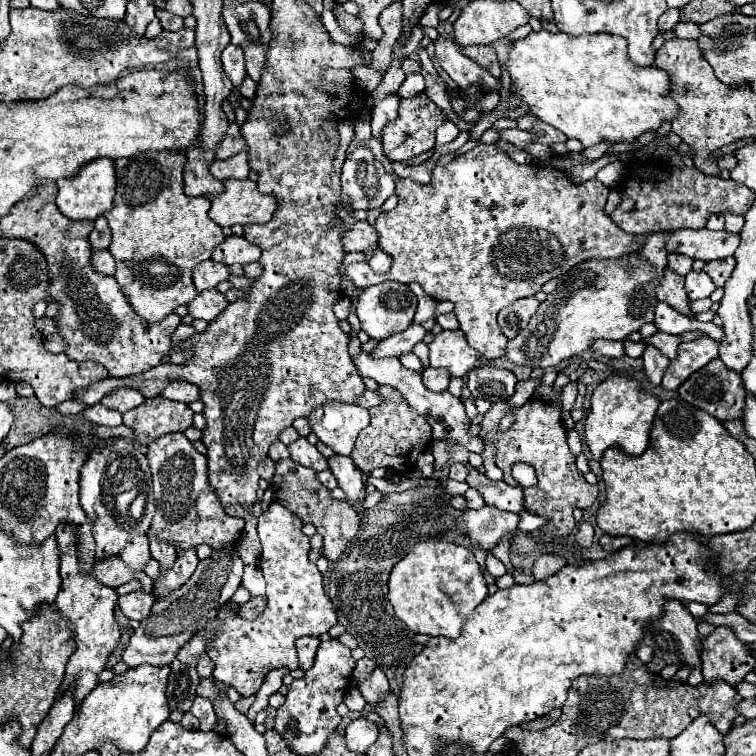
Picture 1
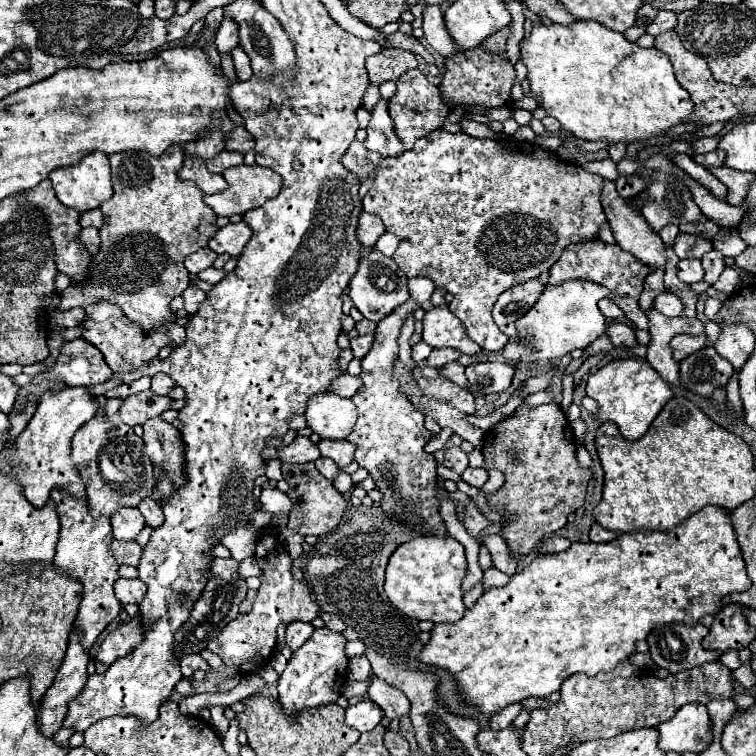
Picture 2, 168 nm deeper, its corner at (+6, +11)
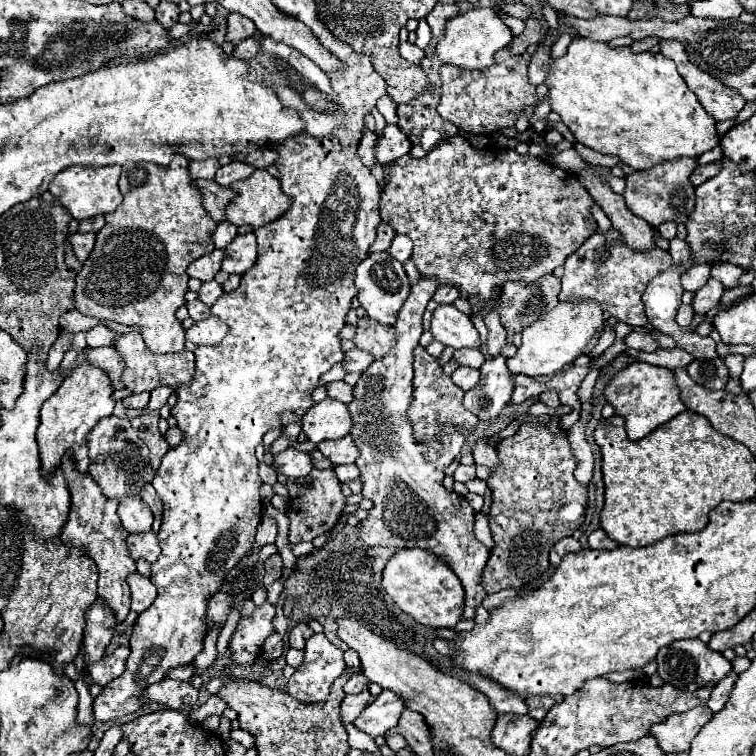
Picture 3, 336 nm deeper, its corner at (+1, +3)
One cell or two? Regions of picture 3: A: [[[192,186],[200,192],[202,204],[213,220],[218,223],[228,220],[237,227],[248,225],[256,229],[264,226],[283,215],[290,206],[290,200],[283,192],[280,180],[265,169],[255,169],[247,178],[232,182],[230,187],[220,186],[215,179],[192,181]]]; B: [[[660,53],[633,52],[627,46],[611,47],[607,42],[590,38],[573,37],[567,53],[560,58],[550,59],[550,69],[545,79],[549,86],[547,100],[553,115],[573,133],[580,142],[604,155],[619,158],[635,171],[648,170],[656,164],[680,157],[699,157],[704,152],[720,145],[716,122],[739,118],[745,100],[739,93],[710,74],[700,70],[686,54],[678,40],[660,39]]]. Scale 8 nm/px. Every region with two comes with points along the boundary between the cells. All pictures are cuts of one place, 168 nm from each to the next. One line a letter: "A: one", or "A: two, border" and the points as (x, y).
A: two, border (230, 187), (234, 195), (224, 208), (226, 219)
B: two, border (659, 53), (662, 53), (674, 63), (688, 89), (706, 112), (716, 121)

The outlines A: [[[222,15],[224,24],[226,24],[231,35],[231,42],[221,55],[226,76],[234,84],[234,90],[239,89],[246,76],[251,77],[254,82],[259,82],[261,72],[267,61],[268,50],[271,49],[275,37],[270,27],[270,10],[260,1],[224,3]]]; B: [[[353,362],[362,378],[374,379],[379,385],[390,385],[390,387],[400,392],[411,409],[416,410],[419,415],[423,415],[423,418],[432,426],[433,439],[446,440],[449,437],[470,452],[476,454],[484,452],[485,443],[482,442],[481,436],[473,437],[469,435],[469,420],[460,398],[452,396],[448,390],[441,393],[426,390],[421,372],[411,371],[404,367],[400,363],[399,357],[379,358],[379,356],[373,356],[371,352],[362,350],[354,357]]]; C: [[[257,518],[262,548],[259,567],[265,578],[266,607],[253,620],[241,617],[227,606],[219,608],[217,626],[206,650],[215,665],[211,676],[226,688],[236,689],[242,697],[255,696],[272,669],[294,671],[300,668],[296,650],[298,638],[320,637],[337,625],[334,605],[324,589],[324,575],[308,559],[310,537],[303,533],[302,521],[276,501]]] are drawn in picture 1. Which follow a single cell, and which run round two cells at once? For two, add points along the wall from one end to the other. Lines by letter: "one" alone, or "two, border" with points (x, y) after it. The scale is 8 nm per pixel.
A: two, border (231, 41), (241, 49), (247, 75)
B: one
C: one

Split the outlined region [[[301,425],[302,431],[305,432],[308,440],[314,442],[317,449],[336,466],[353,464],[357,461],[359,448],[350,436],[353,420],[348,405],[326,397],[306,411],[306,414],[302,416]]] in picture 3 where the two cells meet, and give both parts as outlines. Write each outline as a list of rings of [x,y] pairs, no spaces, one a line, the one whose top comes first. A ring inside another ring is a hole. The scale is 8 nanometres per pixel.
[[[326,397],[306,411],[306,414],[302,416],[301,425],[302,431],[305,432],[308,440],[318,445],[325,440],[338,440],[339,438],[345,438],[345,436],[350,435],[353,420],[349,413],[348,405]]]
[[[350,435],[338,440],[320,442],[317,449],[336,466],[353,464],[359,456],[359,448],[357,448]]]

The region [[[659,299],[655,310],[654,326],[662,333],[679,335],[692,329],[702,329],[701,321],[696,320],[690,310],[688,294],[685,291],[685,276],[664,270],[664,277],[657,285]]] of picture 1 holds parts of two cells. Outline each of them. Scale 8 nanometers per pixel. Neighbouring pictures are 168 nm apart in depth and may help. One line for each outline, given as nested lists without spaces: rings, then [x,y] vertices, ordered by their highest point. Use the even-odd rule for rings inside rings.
[[[670,269],[664,270],[664,277],[656,290],[659,302],[668,303],[674,310],[681,315],[691,316],[690,302],[685,291],[685,276],[680,276],[671,272]]]
[[[658,302],[655,310],[654,326],[662,333],[679,335],[692,329],[702,329],[701,321],[696,320],[694,315],[681,315],[674,310],[668,303]]]

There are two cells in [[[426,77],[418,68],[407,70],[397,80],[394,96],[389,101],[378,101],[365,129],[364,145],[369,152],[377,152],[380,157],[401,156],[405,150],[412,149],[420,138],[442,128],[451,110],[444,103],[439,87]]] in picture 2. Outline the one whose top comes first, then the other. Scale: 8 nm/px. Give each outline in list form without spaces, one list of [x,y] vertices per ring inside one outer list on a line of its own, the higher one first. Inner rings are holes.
[[[418,68],[407,70],[396,82],[396,92],[388,101],[388,112],[394,122],[396,135],[402,142],[405,150],[413,148],[420,138],[442,128],[450,108],[444,103],[439,87],[429,81]]]
[[[378,101],[365,131],[364,145],[369,152],[377,152],[380,157],[396,157],[404,153],[405,148],[396,135],[394,122],[388,112],[388,101]]]

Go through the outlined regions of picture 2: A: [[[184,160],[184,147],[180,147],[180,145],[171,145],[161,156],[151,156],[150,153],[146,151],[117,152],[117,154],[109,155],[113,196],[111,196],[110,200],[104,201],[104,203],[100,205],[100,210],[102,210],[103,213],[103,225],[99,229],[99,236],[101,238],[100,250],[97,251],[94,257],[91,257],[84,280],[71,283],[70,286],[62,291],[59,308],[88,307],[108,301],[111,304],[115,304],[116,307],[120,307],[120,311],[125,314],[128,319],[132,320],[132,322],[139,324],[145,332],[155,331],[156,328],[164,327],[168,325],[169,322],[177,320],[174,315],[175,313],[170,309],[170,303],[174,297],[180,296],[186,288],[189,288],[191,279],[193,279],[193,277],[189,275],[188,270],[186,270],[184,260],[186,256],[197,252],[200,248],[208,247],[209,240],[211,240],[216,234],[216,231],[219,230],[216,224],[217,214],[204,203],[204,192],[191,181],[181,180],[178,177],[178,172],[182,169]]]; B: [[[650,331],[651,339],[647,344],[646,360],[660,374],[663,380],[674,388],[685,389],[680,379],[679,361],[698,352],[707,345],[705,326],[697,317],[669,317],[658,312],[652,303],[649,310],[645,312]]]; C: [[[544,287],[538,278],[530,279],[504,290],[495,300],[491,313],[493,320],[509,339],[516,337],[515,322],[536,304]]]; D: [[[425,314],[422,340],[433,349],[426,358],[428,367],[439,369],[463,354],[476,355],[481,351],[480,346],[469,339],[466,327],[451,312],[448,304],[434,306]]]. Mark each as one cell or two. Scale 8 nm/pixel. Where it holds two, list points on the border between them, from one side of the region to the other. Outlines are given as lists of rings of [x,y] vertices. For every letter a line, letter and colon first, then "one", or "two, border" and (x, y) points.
A: one
B: two, border (704, 335), (676, 335), (670, 341), (670, 346), (673, 357), (678, 361)
C: one
D: two, border (433, 349), (436, 347), (454, 347), (462, 354)

